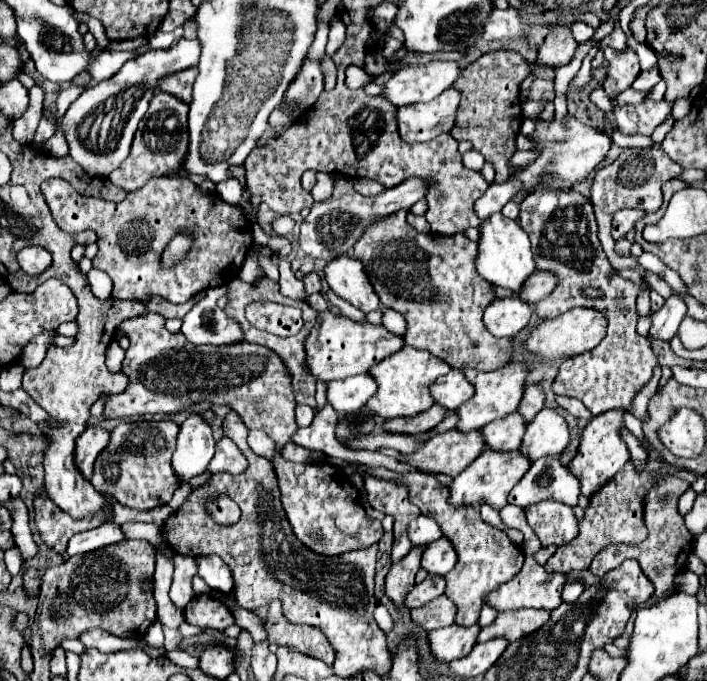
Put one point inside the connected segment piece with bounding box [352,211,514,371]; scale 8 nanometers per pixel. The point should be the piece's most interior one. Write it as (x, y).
(433, 278)

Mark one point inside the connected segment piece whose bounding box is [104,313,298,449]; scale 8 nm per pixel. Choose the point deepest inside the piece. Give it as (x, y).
(167, 374)

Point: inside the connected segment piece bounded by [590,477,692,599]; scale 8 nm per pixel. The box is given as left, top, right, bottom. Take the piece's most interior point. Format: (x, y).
(663, 555)

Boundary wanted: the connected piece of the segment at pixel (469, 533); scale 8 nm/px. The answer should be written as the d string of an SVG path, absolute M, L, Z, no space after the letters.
M376 469L374 473L384 479L402 479L408 485L410 501L414 505L418 505L418 509L424 515L430 515L432 519L436 519L444 537L448 537L452 541L452 545L456 547L458 563L444 577L448 583L446 595L458 607L456 623L466 625L466 627L474 625L480 617L480 609L484 607L484 595L488 595L488 591L494 591L496 587L500 587L500 583L512 579L520 571L520 567L524 563L522 549L518 545L514 545L504 531L484 523L480 517L480 507L460 507L460 511L456 511L456 507L452 507L448 503L448 487L442 487L430 475L426 475L426 473L400 475L400 473L394 473L388 469Z

